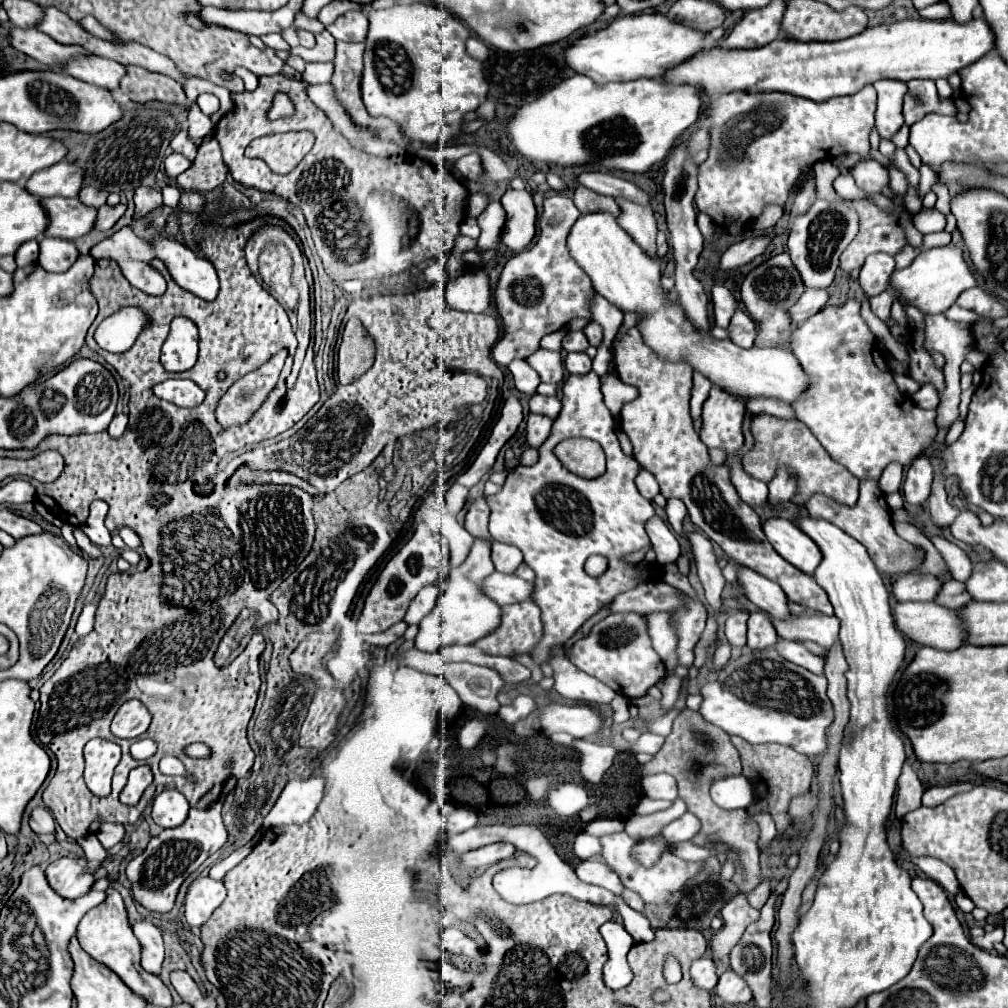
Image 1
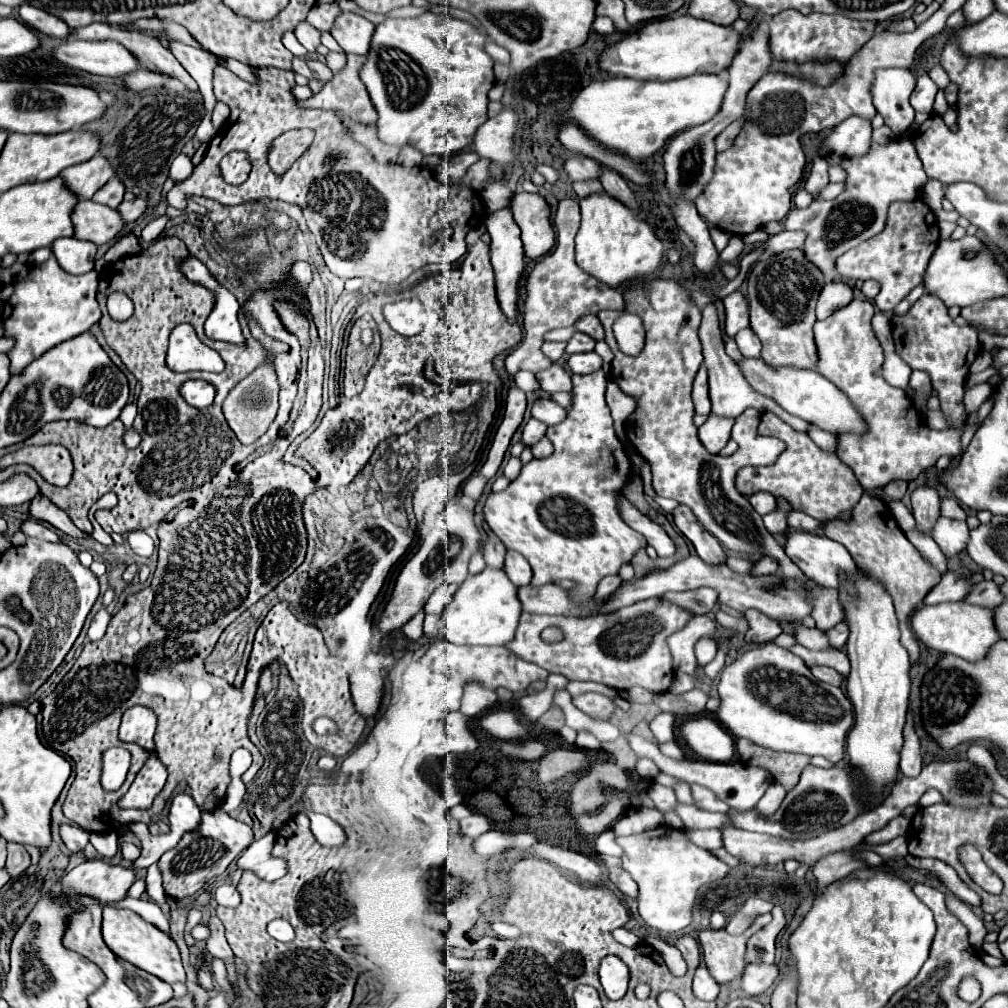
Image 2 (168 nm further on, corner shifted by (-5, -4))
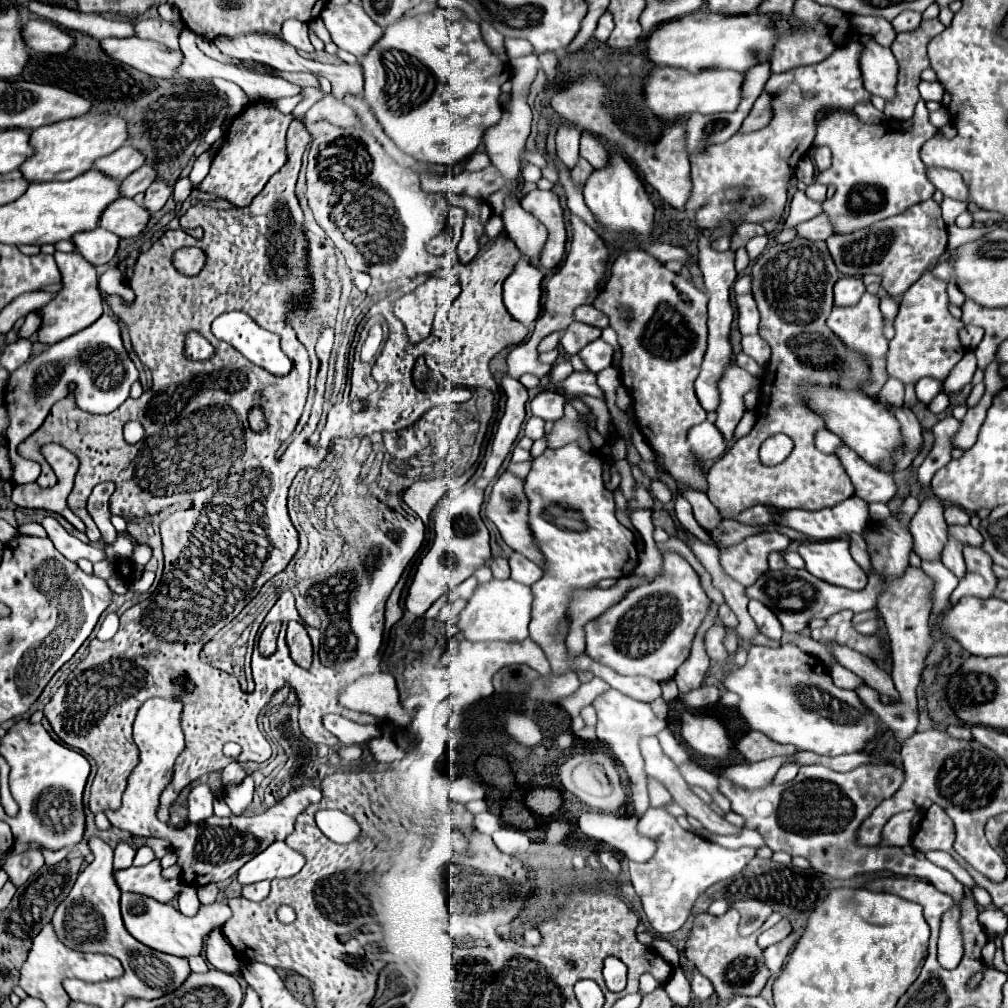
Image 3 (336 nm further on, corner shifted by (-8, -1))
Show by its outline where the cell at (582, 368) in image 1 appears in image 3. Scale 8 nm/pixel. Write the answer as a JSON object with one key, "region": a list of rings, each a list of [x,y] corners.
{"region":[[[598,338],[580,350],[580,358],[584,360],[584,364],[588,366],[590,372],[600,372],[600,370],[612,366],[612,352],[614,352],[614,348],[610,344],[606,344],[602,338]]]}

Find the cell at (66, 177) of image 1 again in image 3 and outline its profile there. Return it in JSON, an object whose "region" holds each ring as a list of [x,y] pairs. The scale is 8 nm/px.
{"region":[[[124,144],[110,156],[104,156],[102,160],[98,160],[94,168],[108,176],[114,176],[116,180],[124,180],[134,170],[144,166],[144,162],[146,162],[146,156],[142,152],[138,152],[138,148],[134,148],[132,144]]]}

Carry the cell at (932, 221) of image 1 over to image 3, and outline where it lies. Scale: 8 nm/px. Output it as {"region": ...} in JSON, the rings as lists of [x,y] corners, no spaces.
{"region":[[[956,224],[947,227],[948,232],[948,248],[956,249],[957,247],[977,240],[978,238],[985,236],[989,232],[988,227],[975,227],[960,228]]]}

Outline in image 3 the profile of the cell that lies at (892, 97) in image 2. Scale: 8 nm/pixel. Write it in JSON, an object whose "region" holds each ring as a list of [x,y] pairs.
{"region":[[[868,38],[862,44],[862,56],[860,56],[860,70],[864,78],[864,88],[870,94],[892,98],[896,90],[896,76],[898,76],[898,64],[890,48],[880,46],[874,38]]]}

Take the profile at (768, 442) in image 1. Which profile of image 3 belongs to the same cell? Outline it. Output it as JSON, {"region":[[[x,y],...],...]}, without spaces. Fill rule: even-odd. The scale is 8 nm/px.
{"region":[[[794,238],[792,242],[786,244],[770,244],[752,266],[752,294],[762,316],[760,336],[770,344],[772,358],[766,366],[762,386],[760,386],[762,402],[758,402],[756,426],[752,428],[750,434],[736,440],[732,448],[720,460],[716,460],[714,466],[708,470],[708,498],[718,508],[722,518],[734,518],[738,512],[756,504],[770,504],[776,508],[822,510],[854,496],[854,486],[844,466],[840,464],[838,456],[824,454],[814,446],[814,434],[822,430],[826,424],[818,412],[808,408],[808,404],[802,400],[800,394],[802,384],[824,384],[824,386],[840,386],[846,390],[858,390],[862,384],[870,380],[870,366],[866,362],[866,356],[854,352],[852,348],[846,348],[846,344],[842,344],[838,336],[826,326],[826,318],[830,316],[832,302],[834,302],[832,288],[838,278],[840,274],[834,266],[826,242],[812,242],[802,238]],[[778,432],[794,440],[794,456],[790,456],[786,462],[774,468],[760,468],[758,448],[766,438]]]}

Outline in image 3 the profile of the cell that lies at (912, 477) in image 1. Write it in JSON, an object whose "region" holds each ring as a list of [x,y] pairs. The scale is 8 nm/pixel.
{"region":[[[924,498],[918,512],[910,520],[910,532],[914,536],[914,552],[920,560],[940,560],[948,540],[944,508],[938,498]]]}

